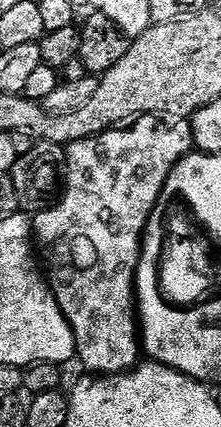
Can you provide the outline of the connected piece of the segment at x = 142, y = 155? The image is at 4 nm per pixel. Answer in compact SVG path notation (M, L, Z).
M145 115L135 118L131 125L132 129L117 127L67 146L70 176L66 188L52 208L42 210L34 217L34 241L46 266L46 280L53 293L62 295L59 298L60 308L76 340L76 357L92 375L127 373L141 360L136 268L140 262L144 229L162 195L162 187L170 171L180 158L194 149L191 120Z

